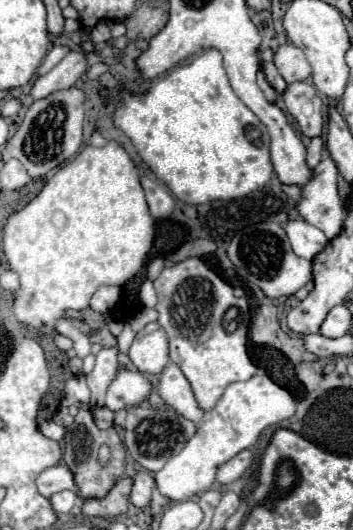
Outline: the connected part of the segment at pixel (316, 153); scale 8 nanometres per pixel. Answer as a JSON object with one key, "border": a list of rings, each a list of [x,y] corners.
{"border":[[[317,136],[317,138],[311,138],[309,146],[307,146],[307,164],[309,168],[315,168],[319,164],[323,156],[323,138]]]}

